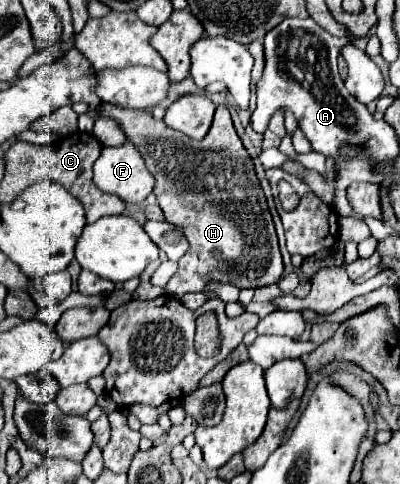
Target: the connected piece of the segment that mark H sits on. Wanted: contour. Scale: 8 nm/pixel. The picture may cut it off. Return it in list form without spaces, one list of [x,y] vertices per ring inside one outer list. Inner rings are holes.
[[[101,103],[99,107],[89,109],[89,113],[99,115],[99,117],[109,117],[123,129],[127,141],[131,141],[135,145],[135,149],[145,159],[147,169],[153,173],[153,177],[157,181],[153,193],[155,193],[157,203],[161,205],[161,209],[165,213],[165,219],[169,223],[177,225],[179,229],[183,229],[183,233],[189,241],[187,253],[179,259],[177,273],[165,285],[167,295],[171,295],[171,297],[177,295],[177,299],[181,299],[185,293],[201,291],[209,279],[215,279],[221,283],[231,283],[239,289],[243,289],[243,287],[255,289],[255,287],[277,283],[281,279],[283,261],[281,261],[281,253],[279,253],[279,245],[277,245],[273,219],[271,219],[271,213],[267,209],[267,201],[265,201],[265,195],[261,191],[261,185],[255,177],[253,161],[251,161],[249,153],[245,151],[241,139],[235,133],[229,109],[225,105],[217,107],[213,125],[201,141],[195,141],[195,139],[167,127],[163,121],[155,121],[151,117],[151,113],[147,113],[147,111],[123,109],[123,107],[115,107],[111,103]],[[203,151],[211,151],[213,155],[219,155],[211,167],[211,173],[205,177],[205,185],[203,185]],[[187,199],[197,199],[197,201],[187,205]],[[213,199],[229,199],[229,201],[225,201],[225,207],[223,207],[219,201],[213,201]]]

